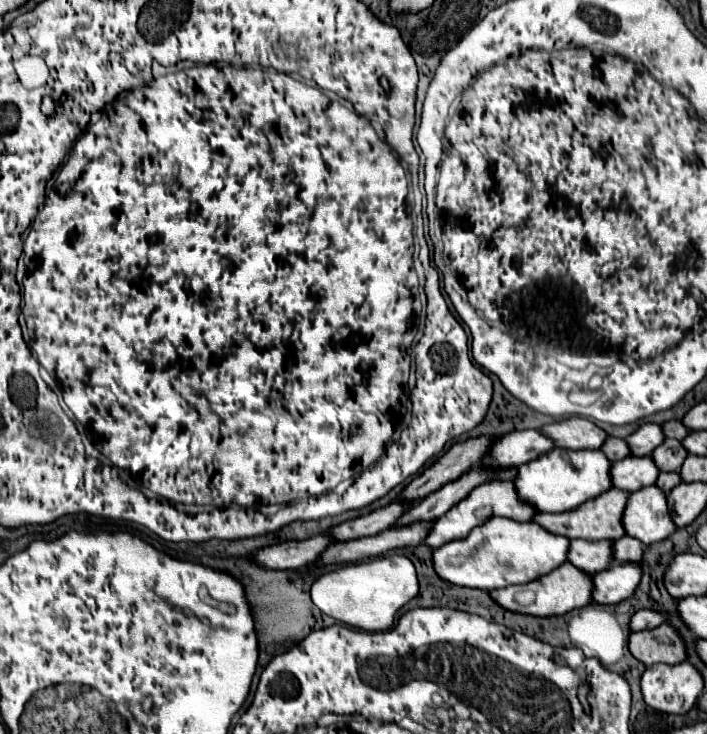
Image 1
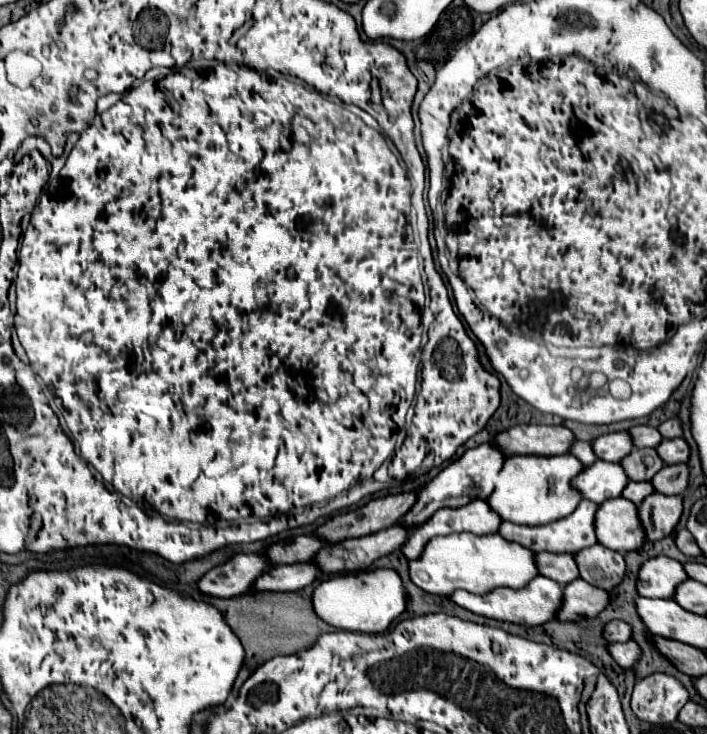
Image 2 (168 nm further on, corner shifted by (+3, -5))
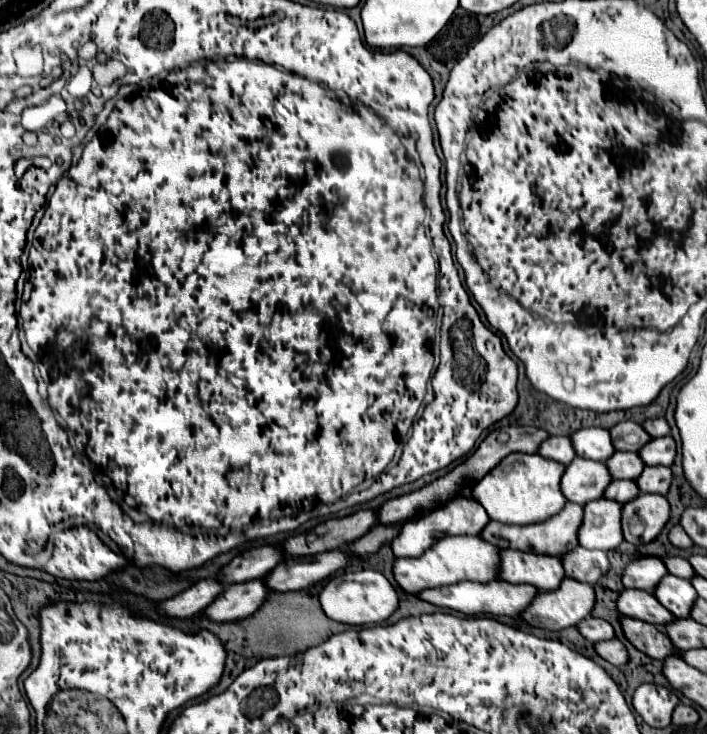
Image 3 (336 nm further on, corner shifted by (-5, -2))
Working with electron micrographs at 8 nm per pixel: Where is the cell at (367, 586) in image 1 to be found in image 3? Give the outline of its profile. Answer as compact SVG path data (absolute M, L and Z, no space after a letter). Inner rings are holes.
M364 569L360 573L346 573L346 575L332 577L326 583L326 587L320 591L320 605L324 613L338 623L370 625L370 623L386 621L396 611L398 593L382 573Z

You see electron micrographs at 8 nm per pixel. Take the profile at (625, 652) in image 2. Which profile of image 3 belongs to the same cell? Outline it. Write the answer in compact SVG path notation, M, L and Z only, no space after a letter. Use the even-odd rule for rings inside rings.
M616 637L610 639L610 641L598 641L598 643L594 643L594 651L604 661L608 661L608 663L620 667L620 669L626 667L626 663L628 663L628 653L626 653L622 641L618 641Z

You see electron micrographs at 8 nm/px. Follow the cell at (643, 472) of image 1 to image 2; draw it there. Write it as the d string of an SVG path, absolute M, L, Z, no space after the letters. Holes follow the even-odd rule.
M598 460L594 466L588 466L576 480L574 486L582 490L582 496L592 502L606 502L620 498L622 490L628 486L630 478L620 464Z

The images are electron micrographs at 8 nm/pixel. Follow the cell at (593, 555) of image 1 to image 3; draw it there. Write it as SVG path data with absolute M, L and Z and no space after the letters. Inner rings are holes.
M502 549L498 561L498 579L514 585L532 585L538 591L554 591L562 581L564 571L558 557Z

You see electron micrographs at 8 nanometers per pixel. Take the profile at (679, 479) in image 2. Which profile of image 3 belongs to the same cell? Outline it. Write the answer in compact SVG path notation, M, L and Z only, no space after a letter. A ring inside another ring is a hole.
M646 467L634 479L640 493L658 493L658 495L668 493L670 481L672 481L672 471L668 467Z

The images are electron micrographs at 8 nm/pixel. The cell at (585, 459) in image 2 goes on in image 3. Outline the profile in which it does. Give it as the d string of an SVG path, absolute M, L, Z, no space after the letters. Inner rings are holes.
M548 437L546 441L540 443L536 453L544 459L550 459L550 461L556 461L556 463L562 463L562 465L568 465L576 457L574 449L570 447L568 437Z

